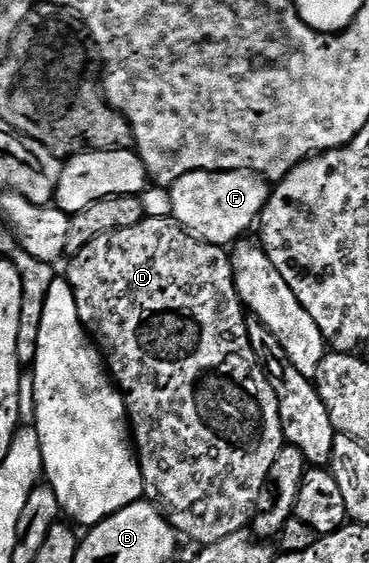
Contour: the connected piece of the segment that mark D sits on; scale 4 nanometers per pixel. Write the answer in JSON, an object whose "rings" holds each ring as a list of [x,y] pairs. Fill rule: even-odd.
{"rings":[[[145,216],[140,223],[136,223],[136,227],[124,227],[124,231],[108,231],[92,239],[88,247],[73,254],[69,261],[70,266],[64,270],[64,276],[72,287],[72,295],[76,295],[76,311],[80,315],[80,323],[98,346],[114,384],[118,386],[118,392],[126,401],[126,415],[130,423],[132,444],[138,455],[138,466],[147,490],[151,494],[154,492],[153,500],[165,510],[166,522],[173,527],[179,538],[186,540],[187,537],[188,540],[195,541],[195,546],[198,547],[220,543],[220,539],[228,539],[228,535],[243,532],[255,516],[254,508],[257,507],[262,492],[267,492],[269,471],[284,442],[276,391],[272,391],[262,364],[256,359],[248,339],[248,313],[236,291],[230,253],[223,246],[193,237],[173,216]]]}

